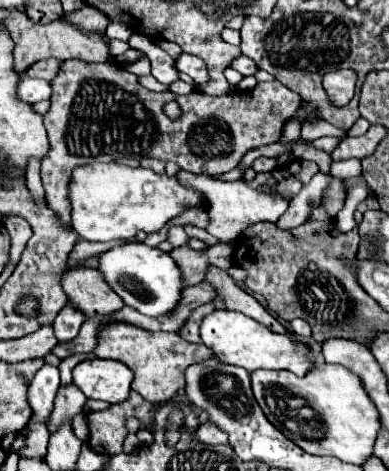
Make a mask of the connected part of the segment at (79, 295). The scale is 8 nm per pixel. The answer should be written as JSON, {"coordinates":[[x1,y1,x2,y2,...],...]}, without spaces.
{"coordinates":[[74,268,62,272,62,290,68,296,68,304,80,310,86,318,96,314,110,314,124,306,122,298,98,276,94,268]]}

